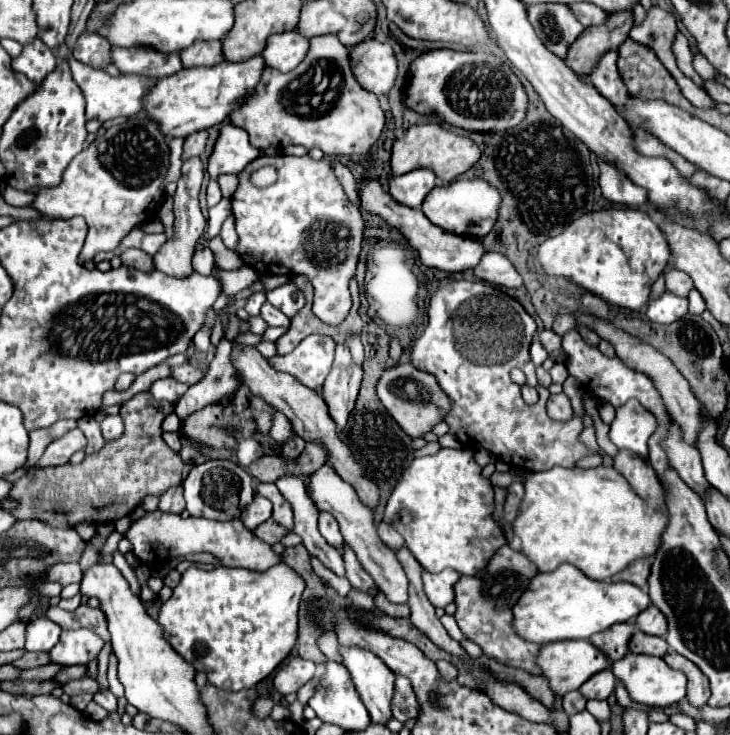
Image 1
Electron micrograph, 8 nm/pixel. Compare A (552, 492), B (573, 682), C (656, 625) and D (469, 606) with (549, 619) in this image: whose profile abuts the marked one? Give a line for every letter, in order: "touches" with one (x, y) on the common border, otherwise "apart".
A: touches (576, 568)
B: touches (564, 640)
C: touches (642, 611)
D: touches (512, 614)

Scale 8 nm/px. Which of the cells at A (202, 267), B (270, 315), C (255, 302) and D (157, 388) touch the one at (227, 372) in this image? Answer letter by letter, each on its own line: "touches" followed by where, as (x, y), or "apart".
A: apart
B: apart
C: apart
D: touches (182, 395)

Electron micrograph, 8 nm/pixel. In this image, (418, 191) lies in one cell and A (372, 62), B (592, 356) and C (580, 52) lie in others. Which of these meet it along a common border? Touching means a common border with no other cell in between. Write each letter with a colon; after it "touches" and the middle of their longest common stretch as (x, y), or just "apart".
A: apart
B: apart
C: apart

